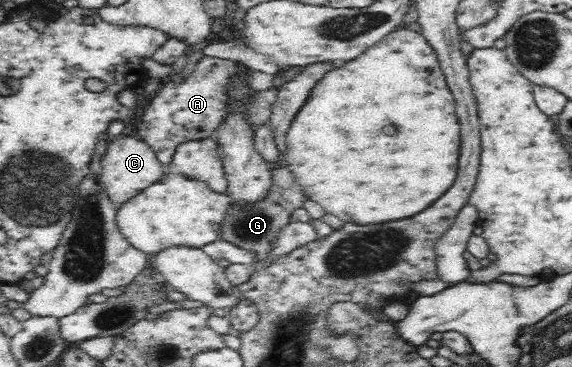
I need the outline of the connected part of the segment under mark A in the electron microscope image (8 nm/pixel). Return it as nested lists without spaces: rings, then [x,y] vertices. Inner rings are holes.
[[[203,57],[192,74],[181,83],[168,79],[160,90],[151,98],[144,109],[141,122],[138,123],[138,134],[152,147],[165,167],[170,168],[172,155],[178,145],[186,141],[204,140],[213,136],[215,127],[221,123],[225,107],[225,85],[233,73],[231,60]]]

